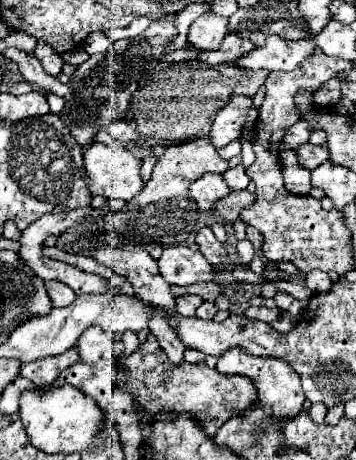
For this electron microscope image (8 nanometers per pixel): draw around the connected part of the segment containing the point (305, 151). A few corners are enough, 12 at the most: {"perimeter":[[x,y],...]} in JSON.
{"perimeter":[[326,145],[298,147],[300,167],[312,171],[330,157]]}

